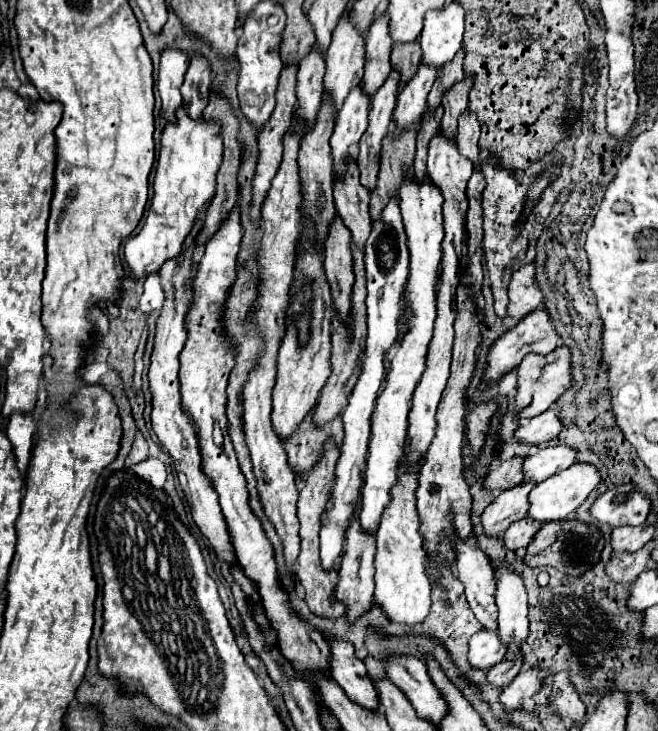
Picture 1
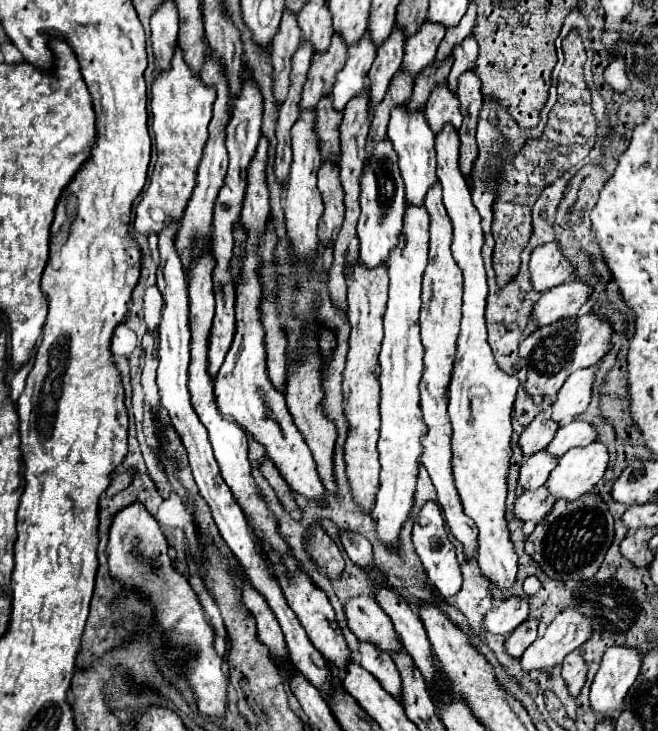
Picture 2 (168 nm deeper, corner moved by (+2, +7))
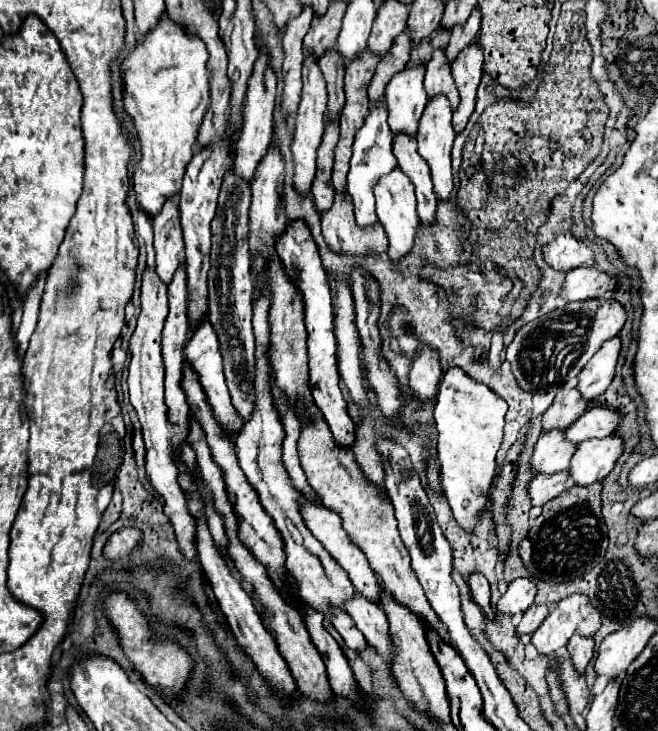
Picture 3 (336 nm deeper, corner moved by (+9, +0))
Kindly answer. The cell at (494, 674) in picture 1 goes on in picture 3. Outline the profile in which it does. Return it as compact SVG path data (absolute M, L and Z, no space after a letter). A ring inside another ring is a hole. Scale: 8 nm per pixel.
M534 603L530 609L526 609L524 611L524 617L522 617L522 621L520 621L520 625L518 625L518 635L520 637L524 637L524 635L528 635L528 633L534 633L538 627L540 627L540 623L544 621L544 617L548 615L548 611L550 611L550 607L548 605L538 605L538 603Z

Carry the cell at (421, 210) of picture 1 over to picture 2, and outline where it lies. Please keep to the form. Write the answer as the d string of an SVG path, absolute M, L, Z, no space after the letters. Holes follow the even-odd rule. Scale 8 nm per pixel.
M395 108L391 114L391 122L387 128L387 136L399 156L399 170L401 170L401 178L405 182L405 192L407 192L407 204L409 206L423 206L425 204L425 196L429 192L429 188L433 188L437 182L437 160L435 160L435 136L423 116L423 112L415 112L409 114L405 112L405 108Z

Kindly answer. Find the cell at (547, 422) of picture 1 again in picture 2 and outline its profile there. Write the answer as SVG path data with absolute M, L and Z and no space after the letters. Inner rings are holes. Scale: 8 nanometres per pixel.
M597 366L573 372L569 376L569 380L565 380L565 384L561 386L553 406L551 406L551 416L553 422L557 424L565 424L571 418L577 418L579 414L585 412L585 408L589 406L591 400L591 384L593 384L593 376L595 376Z

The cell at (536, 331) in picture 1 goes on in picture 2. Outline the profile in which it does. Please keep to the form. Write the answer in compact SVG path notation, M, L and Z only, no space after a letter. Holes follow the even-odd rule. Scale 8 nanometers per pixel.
M565 282L557 288L551 288L549 292L541 294L541 298L533 304L533 312L529 316L531 322L535 322L537 328L555 324L557 320L571 318L579 312L579 308L589 298L591 288L581 282Z

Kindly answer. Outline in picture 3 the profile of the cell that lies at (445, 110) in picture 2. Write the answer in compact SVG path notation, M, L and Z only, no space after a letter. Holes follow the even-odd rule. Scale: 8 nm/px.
M436 49L430 63L426 65L426 79L424 79L424 87L428 97L432 95L446 95L450 99L452 109L458 107L460 99L458 99L458 89L454 87L454 79L450 75L450 61L444 53L444 49Z

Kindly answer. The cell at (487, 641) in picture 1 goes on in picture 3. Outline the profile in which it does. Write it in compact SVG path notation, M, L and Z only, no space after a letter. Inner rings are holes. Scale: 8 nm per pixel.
M520 577L508 585L508 591L500 597L496 609L500 613L510 613L510 615L524 613L534 603L534 597L536 597L536 583L532 579Z

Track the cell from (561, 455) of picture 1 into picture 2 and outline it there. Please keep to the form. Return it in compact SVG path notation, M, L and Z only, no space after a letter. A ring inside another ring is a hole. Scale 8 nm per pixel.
M573 420L569 422L567 426L561 426L559 432L553 436L553 440L549 442L549 446L545 448L549 454L553 454L553 458L559 458L563 456L569 448L575 448L575 446L589 446L593 440L595 440L597 432L591 424L587 422L579 422L579 420Z

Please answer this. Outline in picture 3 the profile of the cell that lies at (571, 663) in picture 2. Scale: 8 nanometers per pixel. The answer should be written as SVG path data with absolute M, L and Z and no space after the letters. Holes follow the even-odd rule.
M574 635L570 637L570 643L566 645L570 659L576 667L578 673L584 673L586 665L592 659L592 651L594 651L594 639L592 637L584 637L584 635Z

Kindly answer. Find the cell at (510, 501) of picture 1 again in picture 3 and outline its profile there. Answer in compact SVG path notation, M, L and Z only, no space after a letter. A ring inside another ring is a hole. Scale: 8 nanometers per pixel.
M566 429L544 431L532 455L534 471L536 473L556 473L556 471L566 469L570 465L574 449L578 449L578 445L566 439Z

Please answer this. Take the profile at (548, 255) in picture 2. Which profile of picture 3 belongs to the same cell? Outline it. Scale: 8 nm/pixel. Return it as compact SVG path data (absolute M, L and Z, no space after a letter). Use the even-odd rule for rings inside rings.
M564 231L544 247L544 259L556 271L566 273L574 267L594 263L594 253L580 239L576 239L570 231Z

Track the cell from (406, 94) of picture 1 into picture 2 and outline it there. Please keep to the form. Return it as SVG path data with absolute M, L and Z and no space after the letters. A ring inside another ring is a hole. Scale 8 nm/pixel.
M425 22L413 38L407 38L401 70L409 72L411 76L417 76L419 72L423 72L433 62L443 36L445 36L445 28L441 28L439 24Z

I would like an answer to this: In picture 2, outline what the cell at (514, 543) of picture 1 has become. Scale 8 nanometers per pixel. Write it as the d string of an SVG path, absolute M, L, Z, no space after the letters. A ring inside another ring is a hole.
M545 486L539 490L531 490L531 492L523 492L517 500L515 500L515 518L521 522L533 520L535 524L547 516L547 512L553 508L553 498L545 492Z

